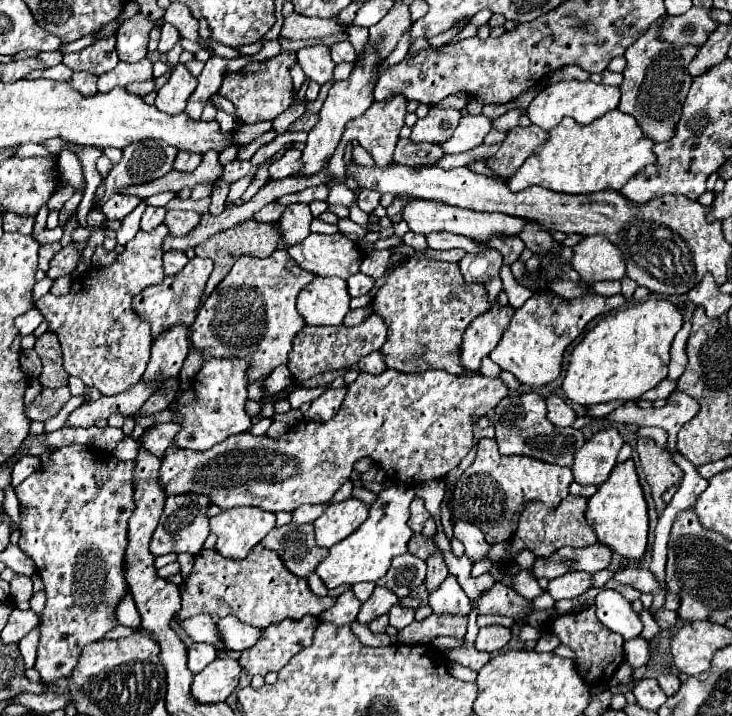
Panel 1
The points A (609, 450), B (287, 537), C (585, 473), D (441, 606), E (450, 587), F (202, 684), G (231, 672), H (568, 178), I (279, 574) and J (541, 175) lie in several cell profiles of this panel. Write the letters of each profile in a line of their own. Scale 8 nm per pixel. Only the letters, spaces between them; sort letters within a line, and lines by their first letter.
A C
B
D E
F G
H J
I

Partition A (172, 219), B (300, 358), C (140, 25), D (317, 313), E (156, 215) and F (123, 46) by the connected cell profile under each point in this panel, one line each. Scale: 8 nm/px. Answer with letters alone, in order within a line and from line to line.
A
B
C F
D
E

